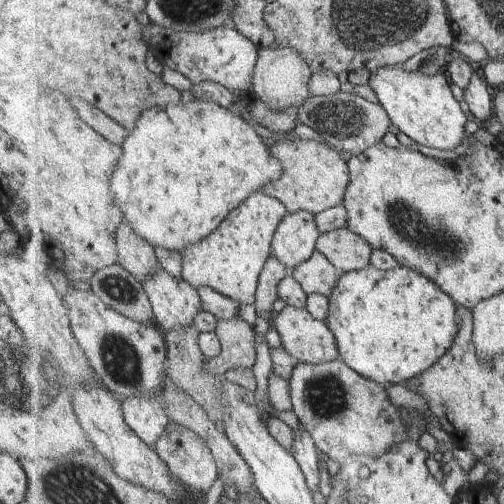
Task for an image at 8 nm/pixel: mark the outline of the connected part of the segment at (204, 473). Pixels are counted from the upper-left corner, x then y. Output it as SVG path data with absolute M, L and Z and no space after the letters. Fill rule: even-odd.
M170 422L154 448L169 465L173 476L183 484L191 485L203 492L213 486L219 470L213 451L206 445L206 440L200 434L179 423Z

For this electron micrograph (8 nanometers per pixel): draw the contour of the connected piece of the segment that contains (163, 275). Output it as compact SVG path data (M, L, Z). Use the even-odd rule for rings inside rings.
M159 264L159 266L142 282L154 308L156 325L163 332L194 326L194 320L203 310L199 291L182 276L173 276L165 270L163 265Z

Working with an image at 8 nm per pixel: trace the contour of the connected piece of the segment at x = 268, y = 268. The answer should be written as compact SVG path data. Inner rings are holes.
M275 254L270 256L266 262L266 266L263 267L258 282L254 306L255 312L259 313L270 323L274 316L273 302L278 298L279 283L288 274L290 274L290 271L284 265L284 262Z

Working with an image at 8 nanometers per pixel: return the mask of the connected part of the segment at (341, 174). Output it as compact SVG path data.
M315 135L313 139L299 139L299 137L295 137L293 140L278 140L270 144L270 149L283 163L284 172L279 180L266 184L263 191L269 196L282 200L283 204L286 204L286 209L289 213L309 211L314 215L318 215L327 209L344 204L344 196L350 184L350 163L343 160L343 156L337 152L335 147L323 140L319 140Z

